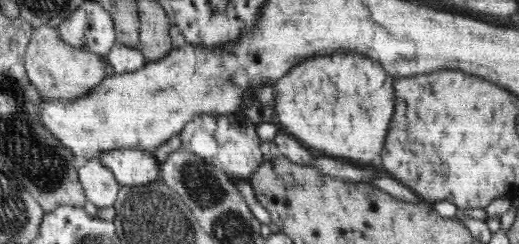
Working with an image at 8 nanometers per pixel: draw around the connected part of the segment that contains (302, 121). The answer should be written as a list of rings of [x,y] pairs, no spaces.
[[[359,53],[309,57],[274,84],[274,121],[318,155],[380,166],[388,122],[394,114],[394,82],[378,62]]]

